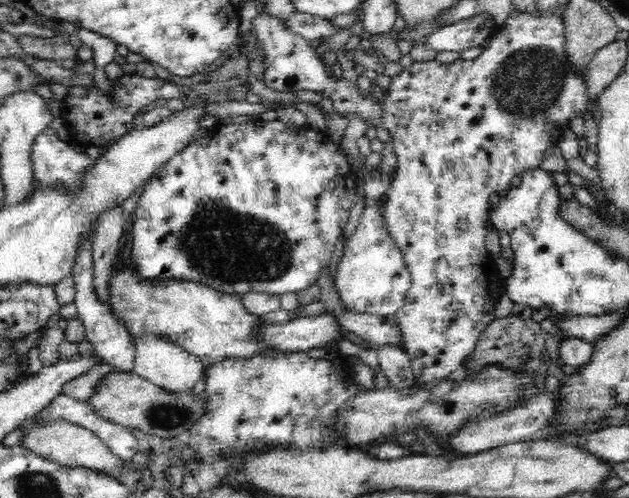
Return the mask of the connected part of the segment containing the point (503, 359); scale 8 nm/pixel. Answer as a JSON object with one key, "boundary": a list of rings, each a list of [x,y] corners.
{"boundary":[[[511,314],[504,318],[496,318],[488,323],[474,351],[463,363],[467,369],[466,376],[475,374],[489,365],[505,366],[508,369],[531,371],[531,373],[536,373],[538,370],[538,373],[542,374],[538,377],[539,387],[544,387],[543,383],[545,376],[548,375],[548,368],[542,350],[545,349],[544,341],[548,337],[549,334],[542,329],[540,322],[534,319],[524,320]]]}

